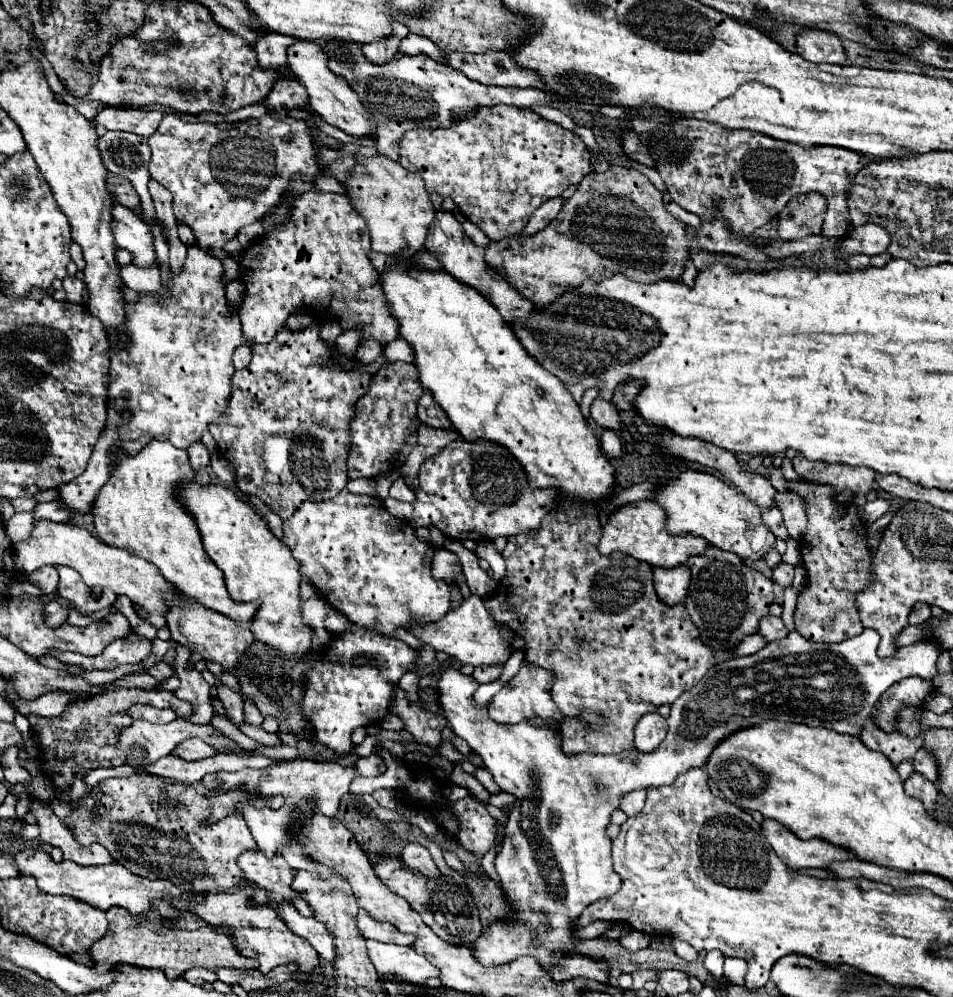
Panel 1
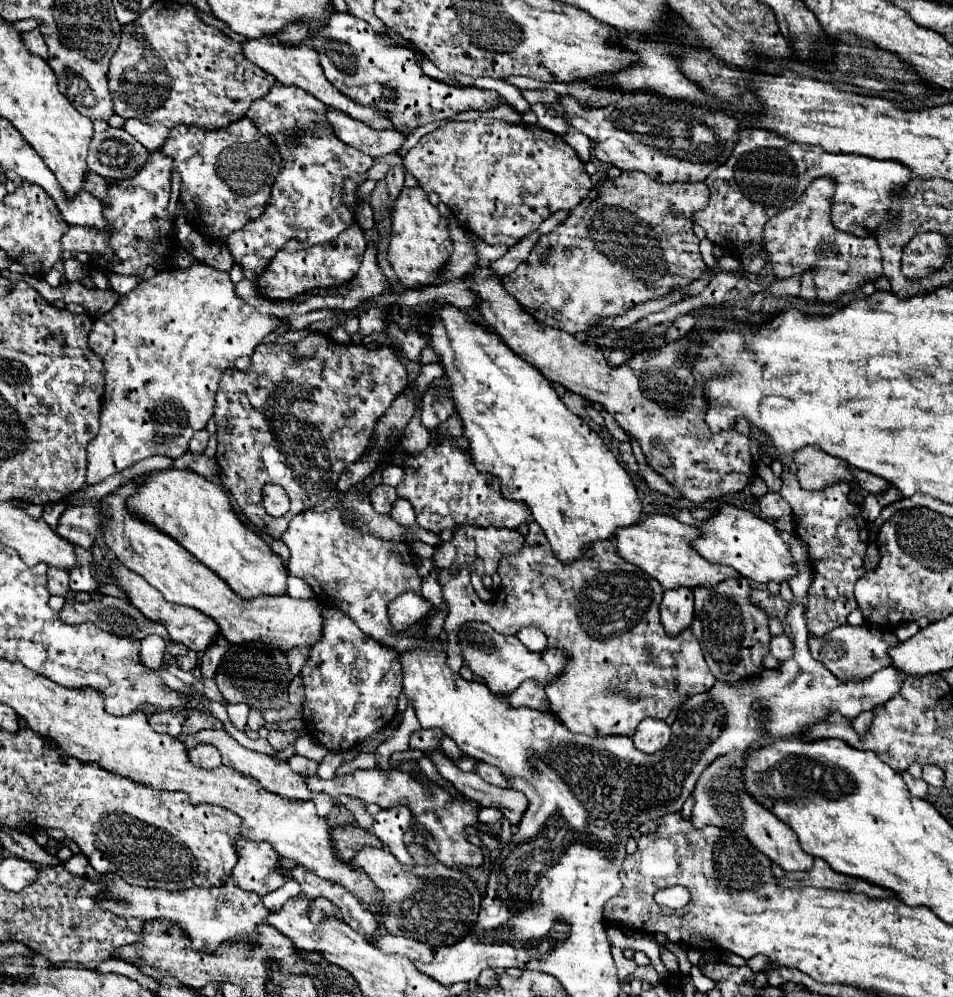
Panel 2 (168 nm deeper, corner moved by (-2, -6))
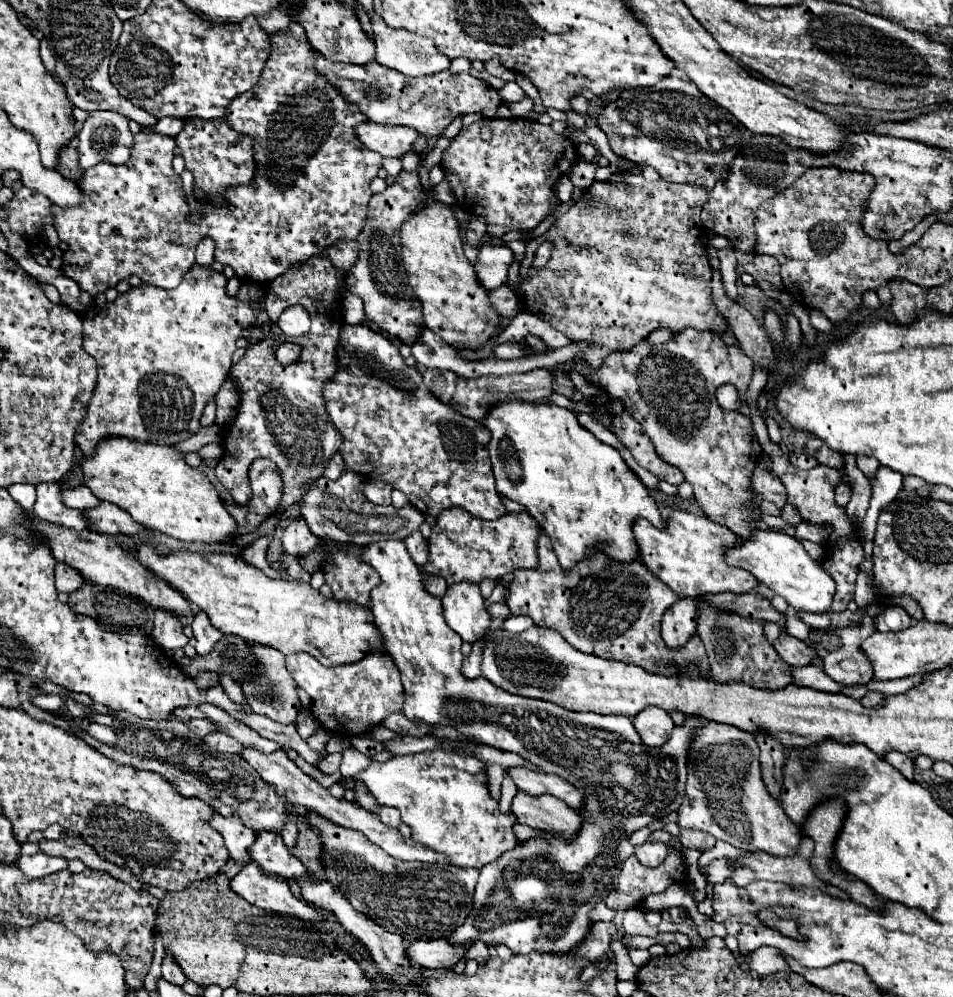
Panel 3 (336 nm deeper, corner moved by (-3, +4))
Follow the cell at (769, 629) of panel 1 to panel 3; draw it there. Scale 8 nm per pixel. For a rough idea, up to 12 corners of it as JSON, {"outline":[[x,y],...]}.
{"outline":[[786,632],[774,642],[790,666],[808,666],[814,650]]}

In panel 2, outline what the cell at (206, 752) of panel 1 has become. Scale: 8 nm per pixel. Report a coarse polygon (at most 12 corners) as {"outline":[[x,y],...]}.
{"outline":[[209,744],[191,748],[197,768],[221,766],[221,754]]}

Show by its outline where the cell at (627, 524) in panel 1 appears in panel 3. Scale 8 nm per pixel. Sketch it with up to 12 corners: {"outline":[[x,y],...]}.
{"outline":[[706,516],[636,520],[642,562],[680,598],[746,594],[724,562],[742,540]]}

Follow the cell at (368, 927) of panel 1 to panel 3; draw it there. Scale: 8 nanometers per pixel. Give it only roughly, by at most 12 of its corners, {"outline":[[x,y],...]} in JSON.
{"outline":[[416,940],[412,964],[442,970],[468,960],[470,946],[448,940]]}

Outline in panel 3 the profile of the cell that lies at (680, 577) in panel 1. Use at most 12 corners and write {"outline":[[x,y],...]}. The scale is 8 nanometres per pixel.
{"outline":[[680,598],[662,618],[670,650],[696,634],[696,602]]}

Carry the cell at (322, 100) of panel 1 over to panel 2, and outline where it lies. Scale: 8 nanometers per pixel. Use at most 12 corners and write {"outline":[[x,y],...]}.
{"outline":[[327,108],[339,140],[371,158],[397,152],[397,130],[373,130]]}

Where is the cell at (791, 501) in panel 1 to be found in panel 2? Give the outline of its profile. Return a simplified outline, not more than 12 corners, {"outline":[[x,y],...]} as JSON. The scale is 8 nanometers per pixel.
{"outline":[[767,492],[757,502],[763,516],[777,520],[793,516],[779,492]]}

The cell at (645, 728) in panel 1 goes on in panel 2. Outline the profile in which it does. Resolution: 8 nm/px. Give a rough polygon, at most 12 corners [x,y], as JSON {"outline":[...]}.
{"outline":[[645,718],[633,734],[645,754],[665,748],[671,736],[667,722]]}

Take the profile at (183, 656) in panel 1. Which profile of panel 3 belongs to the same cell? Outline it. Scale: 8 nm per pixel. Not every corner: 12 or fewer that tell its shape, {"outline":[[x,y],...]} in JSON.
{"outline":[[156,610],[150,638],[164,650],[182,648],[188,638],[180,620]]}

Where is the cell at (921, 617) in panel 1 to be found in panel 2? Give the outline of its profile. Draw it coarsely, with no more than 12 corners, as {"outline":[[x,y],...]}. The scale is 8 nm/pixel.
{"outline":[[903,622],[895,628],[897,638],[907,640],[919,630],[917,622]]}

